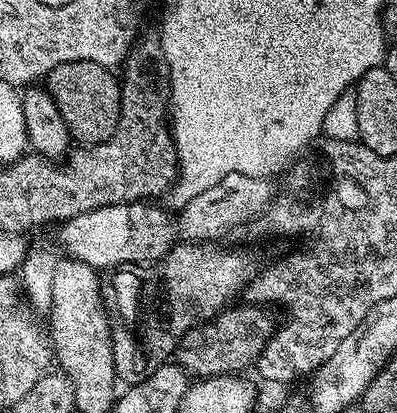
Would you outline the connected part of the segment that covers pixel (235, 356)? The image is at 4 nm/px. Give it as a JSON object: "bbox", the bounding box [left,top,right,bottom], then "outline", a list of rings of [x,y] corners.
{"bbox":[176,303,276,378],"outline":[[[257,303],[227,307],[210,322],[183,335],[176,350],[176,363],[195,378],[238,375],[257,362],[264,347],[274,337],[276,320],[269,308]]]}

